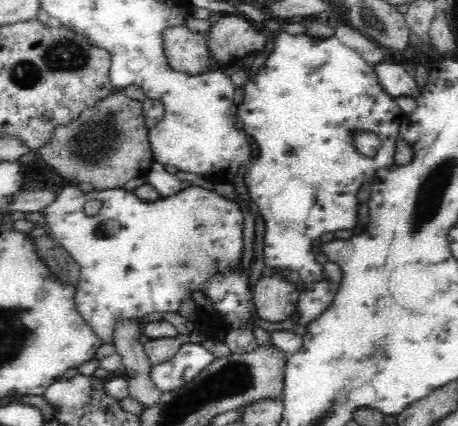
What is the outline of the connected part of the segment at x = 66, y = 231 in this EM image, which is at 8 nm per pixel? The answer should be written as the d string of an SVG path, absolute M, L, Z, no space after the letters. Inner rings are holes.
M75 184L54 190L54 202L50 202L39 214L44 215L40 226L48 230L46 235L62 243L70 257L80 267L78 286L74 292L75 307L80 317L94 329L102 344L113 342L113 330L118 318L140 320L153 312L179 313L179 307L185 299L191 299L194 282L202 282L202 274L212 277L244 250L242 235L242 204L222 197L216 192L202 187L192 186L178 192L171 198L162 198L148 202L128 192L124 187L106 190L81 191ZM88 200L100 200L102 206L94 216L84 213L84 204Z

